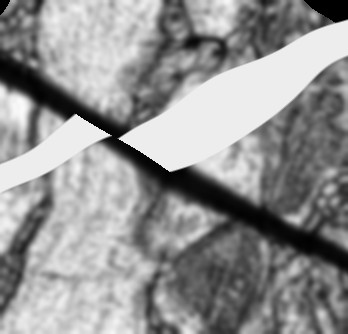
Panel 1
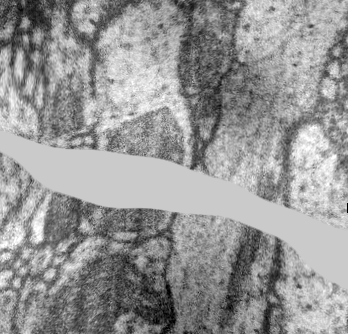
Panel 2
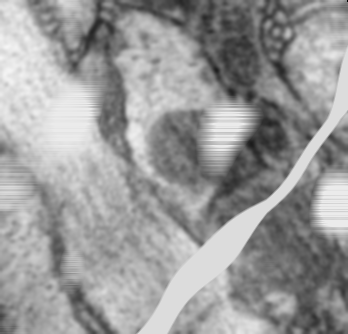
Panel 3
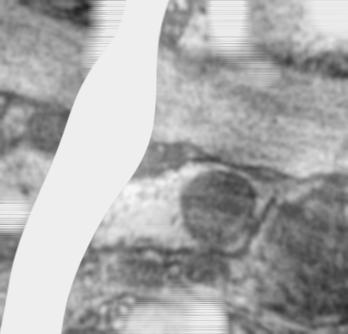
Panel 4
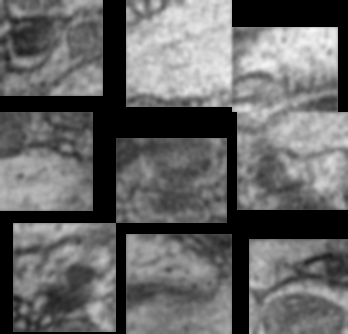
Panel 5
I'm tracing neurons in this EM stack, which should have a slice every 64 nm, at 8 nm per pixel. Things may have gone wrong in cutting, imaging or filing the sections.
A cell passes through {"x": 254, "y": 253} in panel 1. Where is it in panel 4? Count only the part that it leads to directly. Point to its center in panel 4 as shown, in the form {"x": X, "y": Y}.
{"x": 327, "y": 244}

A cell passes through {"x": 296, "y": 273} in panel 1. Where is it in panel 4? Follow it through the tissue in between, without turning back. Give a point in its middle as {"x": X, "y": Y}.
{"x": 300, "y": 325}

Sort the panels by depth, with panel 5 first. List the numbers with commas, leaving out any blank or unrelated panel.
5, 2, 4, 3, 1

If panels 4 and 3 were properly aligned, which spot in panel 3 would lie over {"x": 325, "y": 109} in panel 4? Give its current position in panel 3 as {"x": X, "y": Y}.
{"x": 135, "y": 298}

